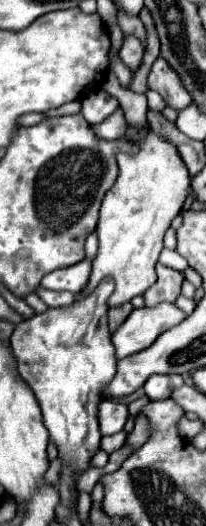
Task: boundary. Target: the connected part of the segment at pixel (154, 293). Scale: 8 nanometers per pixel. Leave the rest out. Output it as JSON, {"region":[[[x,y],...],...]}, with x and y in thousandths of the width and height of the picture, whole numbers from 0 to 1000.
{"region":[[[757,502],[757,517],[767,517],[767,532],[748,544],[728,544],[699,555],[699,578],[709,582],[748,582],[777,574],[845,574],[874,559],[874,544],[893,525],[816,506]]]}

